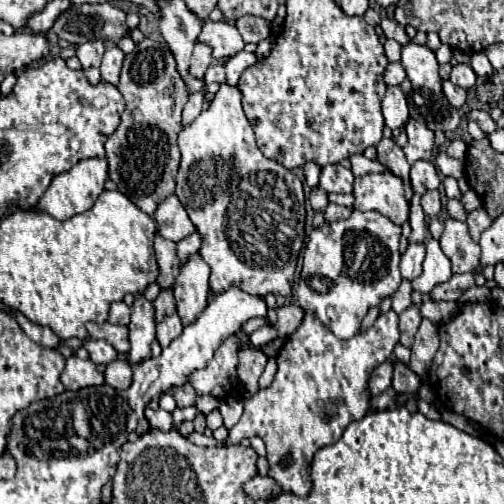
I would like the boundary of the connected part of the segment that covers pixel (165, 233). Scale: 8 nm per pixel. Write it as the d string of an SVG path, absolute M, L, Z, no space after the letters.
M169 196L165 202L161 202L155 214L161 226L161 236L167 240L181 242L183 238L187 238L187 228L195 228L177 196Z

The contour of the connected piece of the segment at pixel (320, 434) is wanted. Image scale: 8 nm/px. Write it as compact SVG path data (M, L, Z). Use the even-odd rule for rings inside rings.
M389 310L385 314L379 314L375 324L369 330L359 330L351 340L339 340L319 318L315 318L313 312L305 312L305 318L301 326L285 340L283 348L277 354L277 374L269 388L259 390L251 398L243 400L243 416L241 420L229 430L229 436L225 440L215 440L203 433L196 431L188 436L188 440L198 446L235 446L241 442L241 438L261 436L267 446L267 460L269 460L269 476L275 478L285 492L293 492L297 496L305 496L311 490L311 478L309 478L309 464L313 460L313 454L329 444L335 444L343 430L355 422L361 420L371 410L371 392L367 390L367 382L371 372L383 364L387 358L393 356L393 348L399 342L399 330L397 330L399 316Z

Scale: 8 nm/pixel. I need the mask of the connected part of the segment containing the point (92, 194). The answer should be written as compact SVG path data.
M89 158L89 160L77 162L69 172L63 172L53 178L51 186L47 188L47 192L39 200L37 210L43 210L57 220L67 220L75 214L87 212L95 204L95 198L105 190L107 170L109 170L109 166L107 166L105 158Z

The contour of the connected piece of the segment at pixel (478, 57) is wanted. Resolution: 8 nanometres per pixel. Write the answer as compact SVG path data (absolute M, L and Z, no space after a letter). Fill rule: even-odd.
M483 51L471 54L471 66L473 66L477 76L491 76L493 74L493 66L489 64L489 60Z

